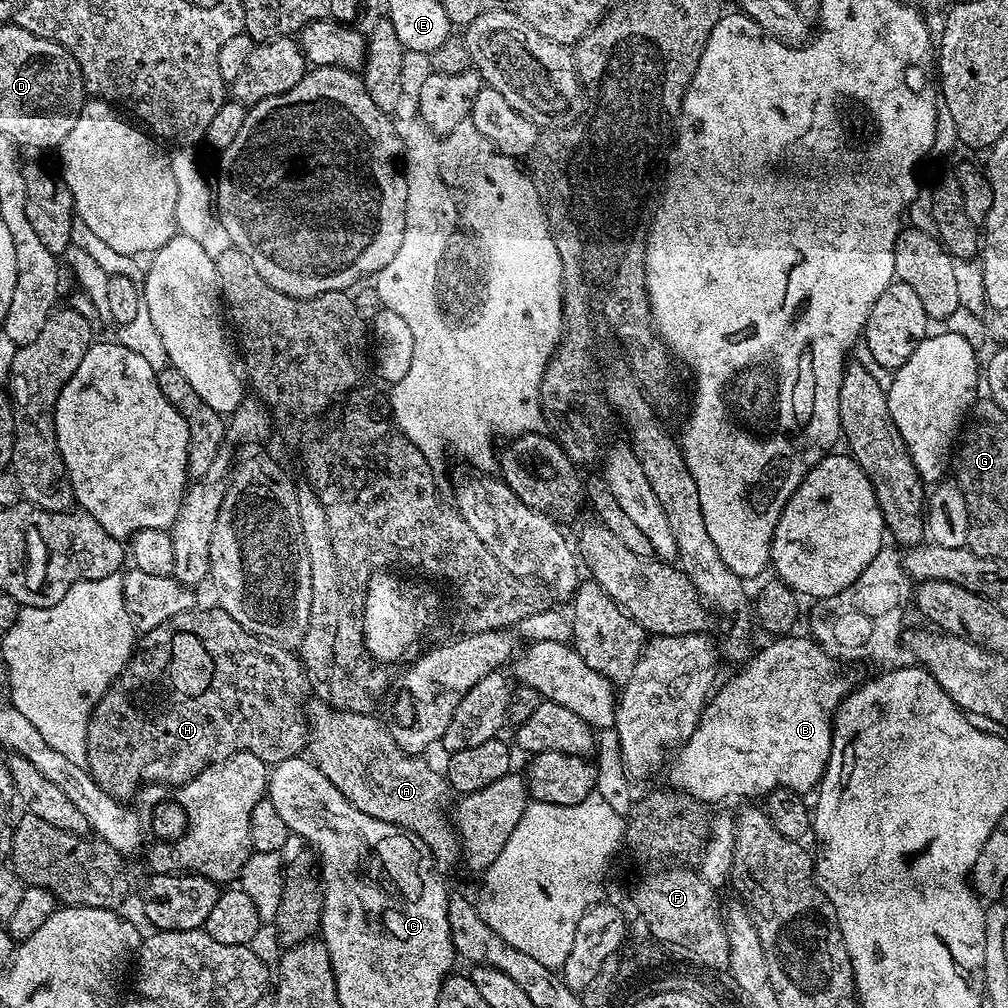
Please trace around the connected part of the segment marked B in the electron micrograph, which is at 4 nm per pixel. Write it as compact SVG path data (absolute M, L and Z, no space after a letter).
M792 634L773 639L776 641L766 645L752 661L749 659L737 676L730 677L725 684L723 681L713 691L690 738L675 749L676 757L667 761L667 783L675 791L690 794L705 806L713 806L731 796L764 798L776 788L807 794L819 785L830 758L832 722L840 701L850 691L850 683L847 674L840 669L841 661L816 641L807 635L788 635Z

